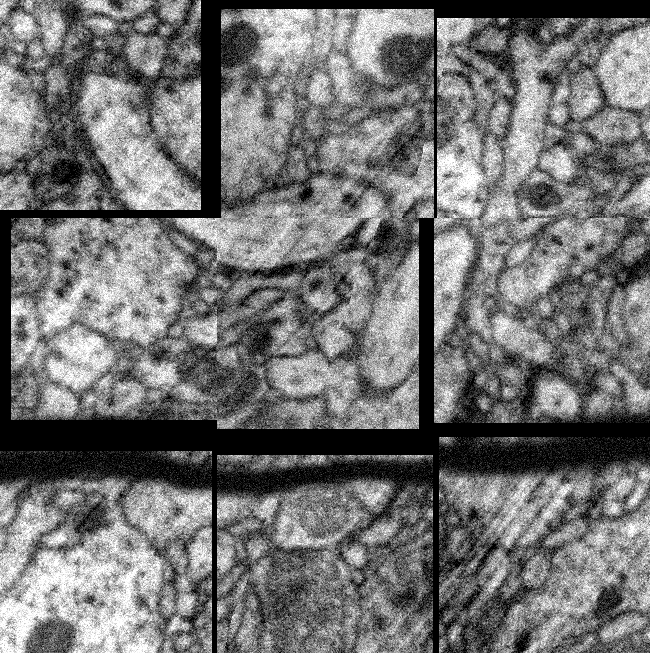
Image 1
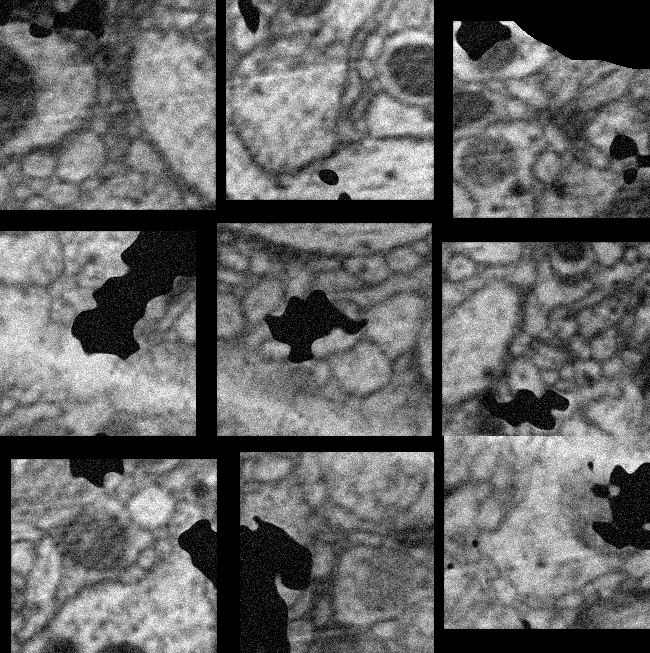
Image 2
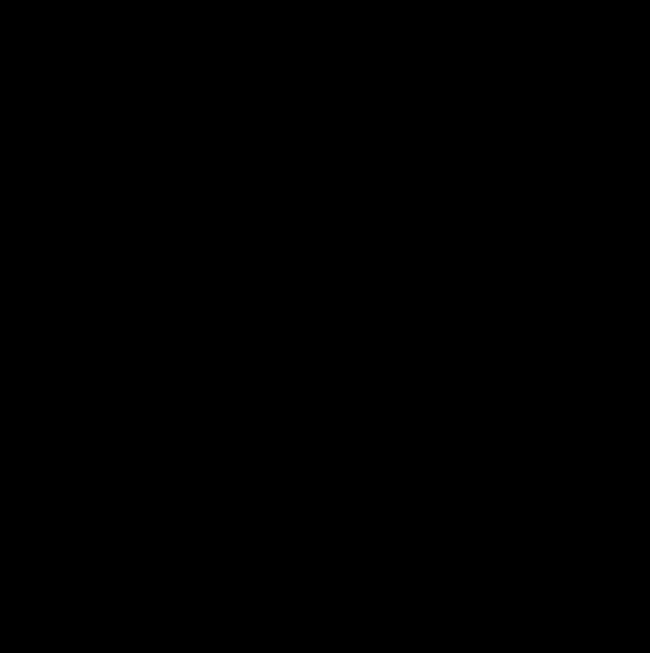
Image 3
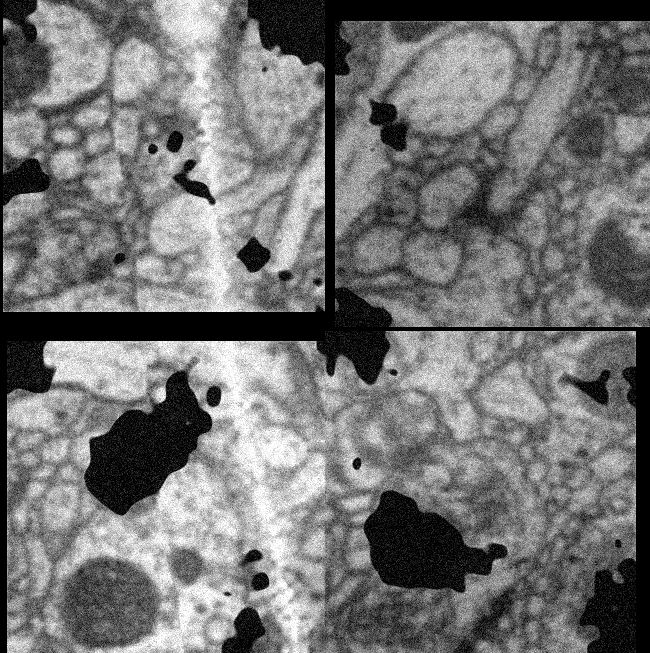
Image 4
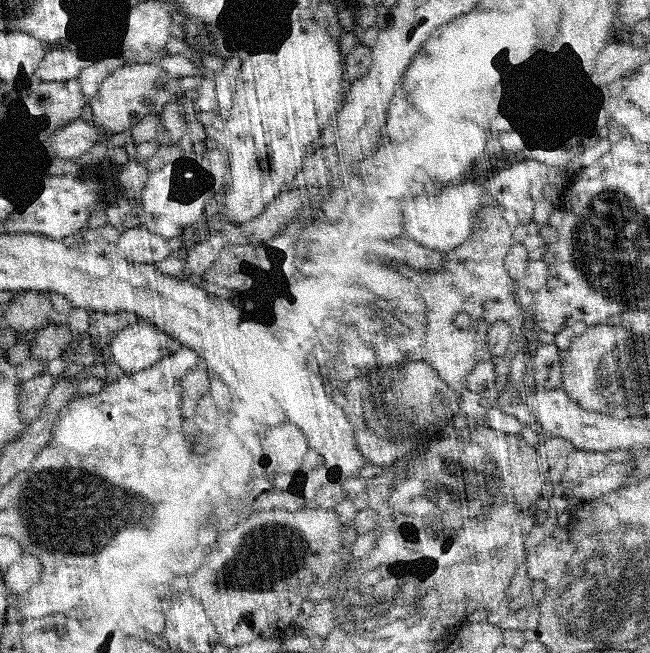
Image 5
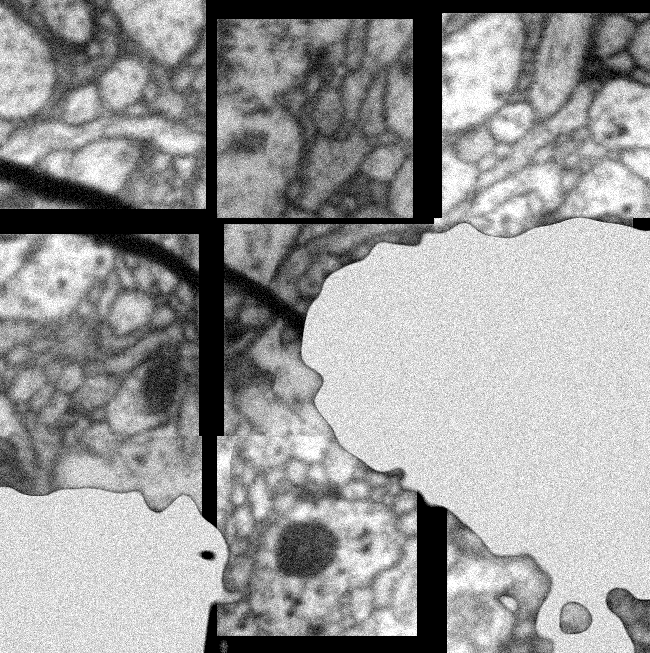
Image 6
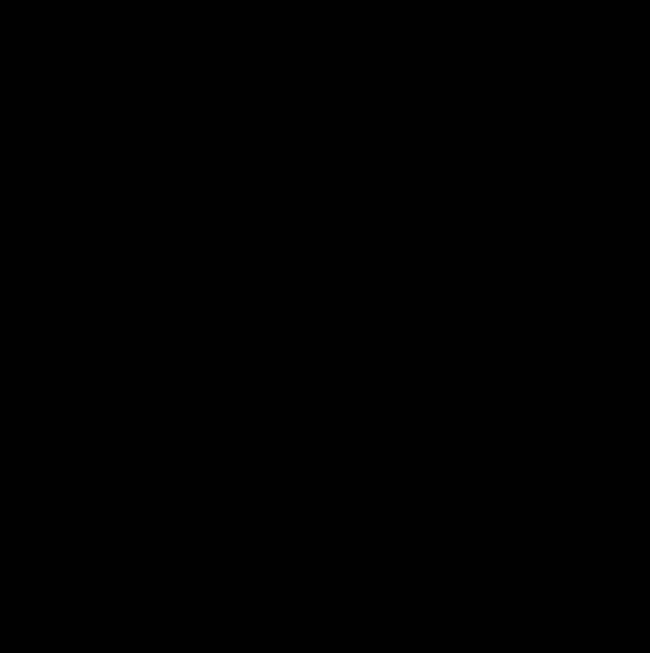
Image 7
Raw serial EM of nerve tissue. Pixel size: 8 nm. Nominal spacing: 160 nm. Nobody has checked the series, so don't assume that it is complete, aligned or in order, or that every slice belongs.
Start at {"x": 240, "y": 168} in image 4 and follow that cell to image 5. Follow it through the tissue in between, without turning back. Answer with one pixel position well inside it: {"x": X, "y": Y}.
{"x": 215, "y": 167}

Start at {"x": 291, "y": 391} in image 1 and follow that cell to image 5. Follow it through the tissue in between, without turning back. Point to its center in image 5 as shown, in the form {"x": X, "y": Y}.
{"x": 446, "y": 222}

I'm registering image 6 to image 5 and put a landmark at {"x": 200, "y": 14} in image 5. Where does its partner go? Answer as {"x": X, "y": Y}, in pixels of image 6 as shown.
{"x": 163, "y": 82}

